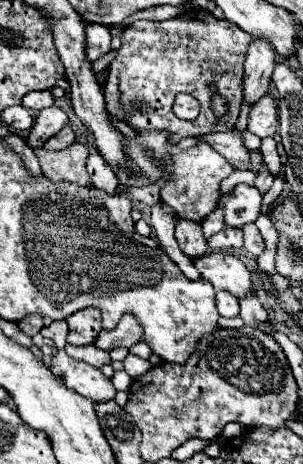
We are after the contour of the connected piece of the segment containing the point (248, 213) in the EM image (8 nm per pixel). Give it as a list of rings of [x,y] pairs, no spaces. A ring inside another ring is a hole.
[[[240,183],[230,193],[220,193],[218,207],[224,211],[224,223],[228,227],[242,227],[260,215],[262,197],[256,187]]]

